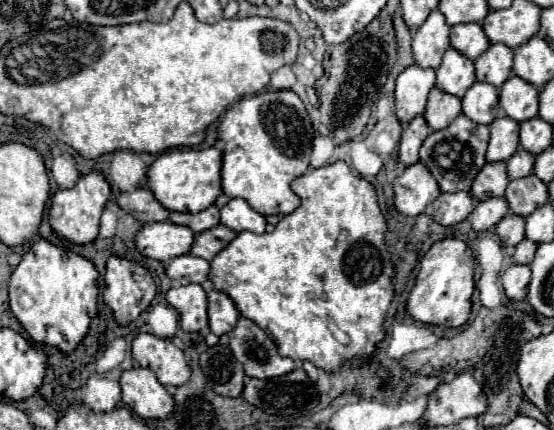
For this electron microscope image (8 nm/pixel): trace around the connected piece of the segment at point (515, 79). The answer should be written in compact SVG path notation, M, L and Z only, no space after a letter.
M510 76L500 88L500 106L516 122L530 120L538 114L538 90L520 76Z

